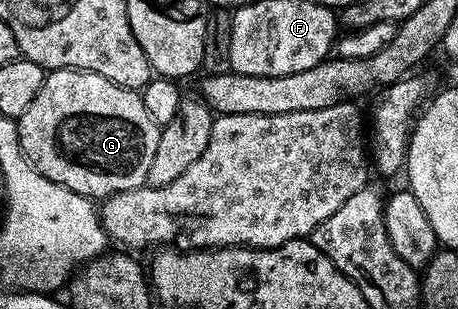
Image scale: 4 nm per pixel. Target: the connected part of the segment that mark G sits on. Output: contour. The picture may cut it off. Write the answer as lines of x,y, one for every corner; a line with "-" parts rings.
53,69
43,78
41,91
17,119
19,148
35,169
53,183
69,187
82,197
106,199
113,193
140,188
157,155
160,126
145,111
142,96
85,69

